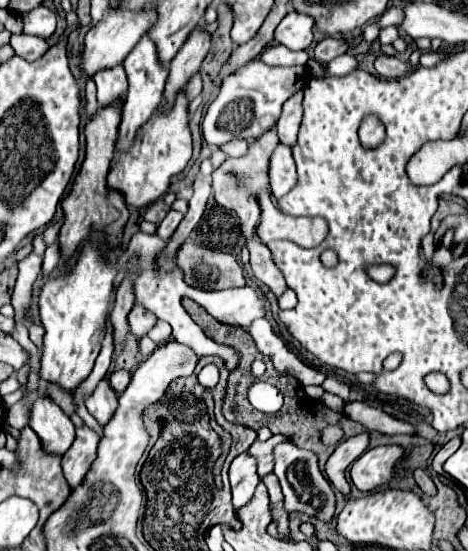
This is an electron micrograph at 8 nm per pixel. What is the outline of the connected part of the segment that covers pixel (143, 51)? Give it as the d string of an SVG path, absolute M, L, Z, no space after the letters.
M143 36L139 40L139 44L131 50L131 54L127 56L127 60L123 62L123 68L127 72L127 80L129 80L129 92L125 98L125 104L121 108L121 124L119 124L119 136L117 136L117 144L115 150L117 152L127 152L139 132L139 128L157 112L161 100L163 100L163 88L167 82L167 74L169 70L163 68L157 60L157 52L155 52L155 44Z

